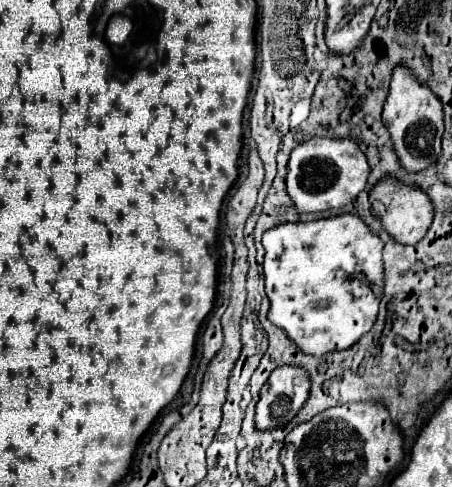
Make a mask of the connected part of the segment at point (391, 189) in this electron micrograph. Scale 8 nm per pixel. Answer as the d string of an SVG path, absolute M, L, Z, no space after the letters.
M388 175L370 189L370 205L374 215L382 219L384 229L402 245L416 245L426 235L434 219L432 201L418 185L408 185Z

